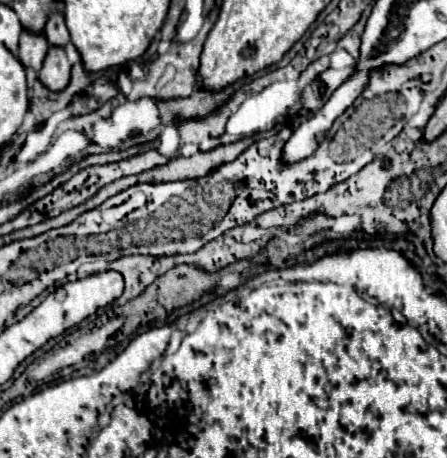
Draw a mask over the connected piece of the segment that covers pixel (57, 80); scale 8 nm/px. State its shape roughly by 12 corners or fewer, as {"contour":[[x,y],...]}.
{"contour":[[50,46],[38,72],[42,84],[64,90],[70,62],[62,46]]}

